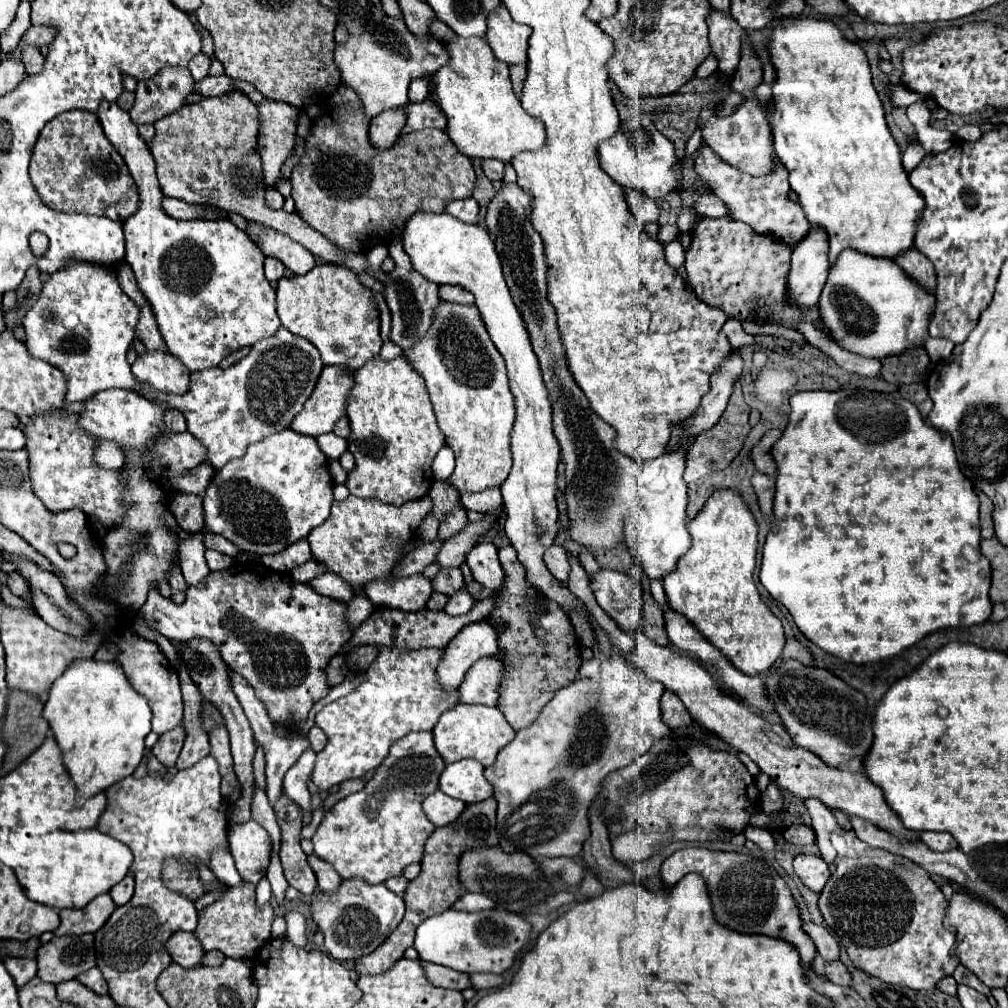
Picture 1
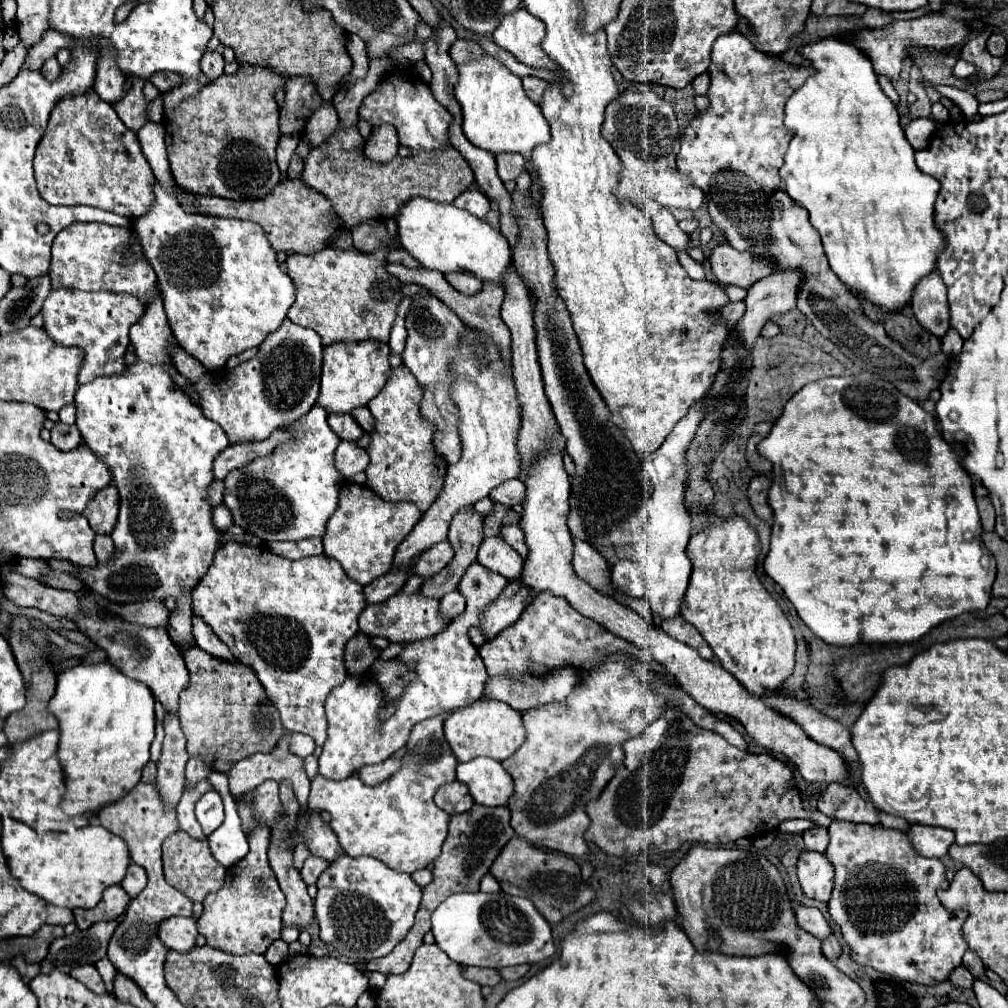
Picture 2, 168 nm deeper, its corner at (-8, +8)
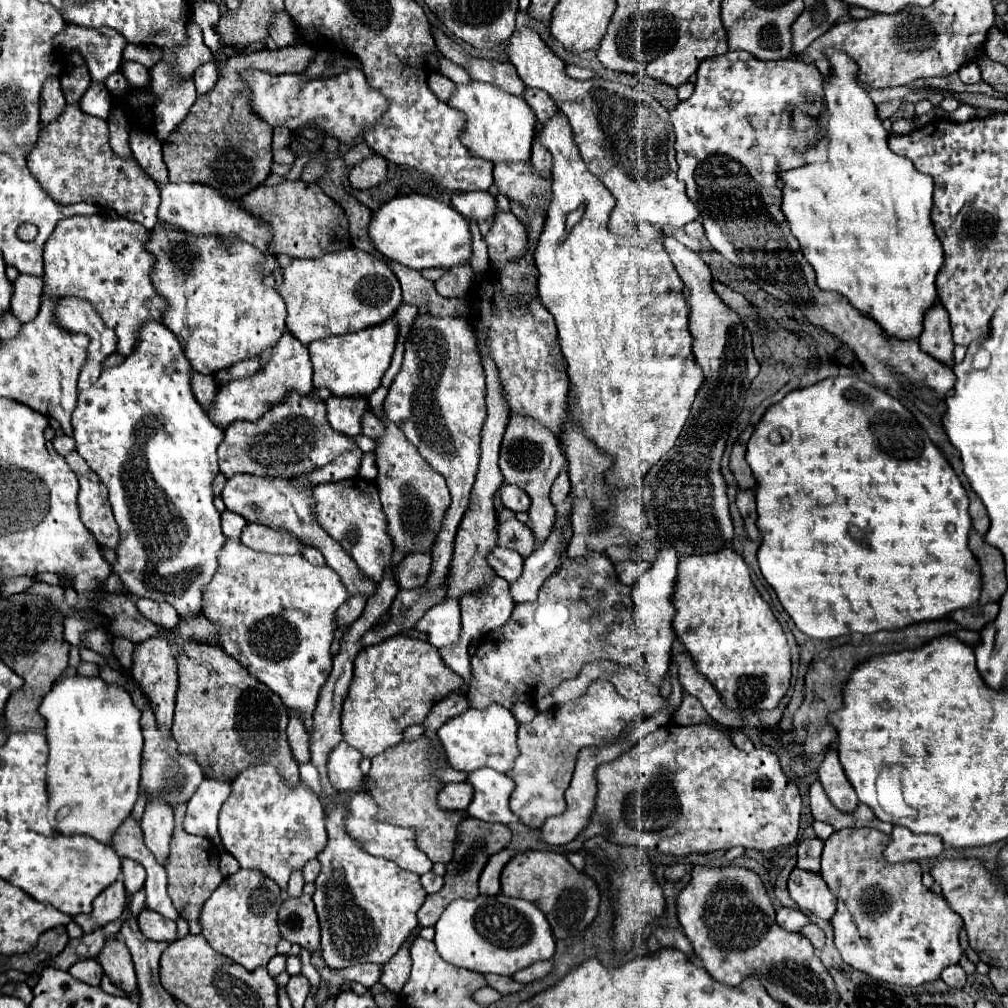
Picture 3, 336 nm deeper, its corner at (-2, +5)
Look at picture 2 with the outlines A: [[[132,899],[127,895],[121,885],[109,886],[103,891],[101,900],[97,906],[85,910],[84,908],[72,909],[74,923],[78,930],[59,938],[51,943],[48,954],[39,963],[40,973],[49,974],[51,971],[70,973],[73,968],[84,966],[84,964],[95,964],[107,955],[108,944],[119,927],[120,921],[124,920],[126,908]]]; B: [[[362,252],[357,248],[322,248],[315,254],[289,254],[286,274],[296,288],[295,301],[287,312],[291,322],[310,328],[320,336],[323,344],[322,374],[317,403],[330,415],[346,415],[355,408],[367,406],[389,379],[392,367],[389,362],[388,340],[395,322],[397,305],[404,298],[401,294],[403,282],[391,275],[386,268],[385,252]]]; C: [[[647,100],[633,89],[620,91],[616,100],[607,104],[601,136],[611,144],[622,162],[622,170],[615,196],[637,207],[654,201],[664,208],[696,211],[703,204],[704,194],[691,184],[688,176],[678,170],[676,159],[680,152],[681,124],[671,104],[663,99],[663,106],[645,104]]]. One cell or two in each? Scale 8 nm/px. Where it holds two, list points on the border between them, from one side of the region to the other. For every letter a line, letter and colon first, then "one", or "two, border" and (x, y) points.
A: two, border (125, 913), (115, 919), (95, 922), (86, 929), (78, 930)
B: two, border (387, 343), (378, 339), (368, 338), (356, 341), (334, 341), (324, 347)
C: one

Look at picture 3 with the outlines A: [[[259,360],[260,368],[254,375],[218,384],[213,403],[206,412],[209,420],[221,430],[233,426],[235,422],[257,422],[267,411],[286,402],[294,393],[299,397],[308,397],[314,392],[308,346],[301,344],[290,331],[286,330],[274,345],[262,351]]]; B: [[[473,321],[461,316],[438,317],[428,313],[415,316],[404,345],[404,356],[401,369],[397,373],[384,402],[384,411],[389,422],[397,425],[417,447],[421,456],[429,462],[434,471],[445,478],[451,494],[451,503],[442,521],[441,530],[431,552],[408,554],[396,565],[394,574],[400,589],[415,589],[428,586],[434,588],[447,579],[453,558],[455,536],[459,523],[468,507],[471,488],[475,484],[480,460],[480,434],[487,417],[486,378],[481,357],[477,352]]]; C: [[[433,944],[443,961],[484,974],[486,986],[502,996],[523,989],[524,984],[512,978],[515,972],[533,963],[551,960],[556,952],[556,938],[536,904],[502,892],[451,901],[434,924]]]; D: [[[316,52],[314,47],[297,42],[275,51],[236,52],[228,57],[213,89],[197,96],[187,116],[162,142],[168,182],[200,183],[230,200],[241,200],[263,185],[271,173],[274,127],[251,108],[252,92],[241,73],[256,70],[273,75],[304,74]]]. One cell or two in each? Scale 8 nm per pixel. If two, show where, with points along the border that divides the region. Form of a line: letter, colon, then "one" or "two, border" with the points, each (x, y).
A: one
B: two, border (430, 552), (431, 569), (426, 585)
C: two, border (484, 974), (496, 973), (511, 976)
D: one

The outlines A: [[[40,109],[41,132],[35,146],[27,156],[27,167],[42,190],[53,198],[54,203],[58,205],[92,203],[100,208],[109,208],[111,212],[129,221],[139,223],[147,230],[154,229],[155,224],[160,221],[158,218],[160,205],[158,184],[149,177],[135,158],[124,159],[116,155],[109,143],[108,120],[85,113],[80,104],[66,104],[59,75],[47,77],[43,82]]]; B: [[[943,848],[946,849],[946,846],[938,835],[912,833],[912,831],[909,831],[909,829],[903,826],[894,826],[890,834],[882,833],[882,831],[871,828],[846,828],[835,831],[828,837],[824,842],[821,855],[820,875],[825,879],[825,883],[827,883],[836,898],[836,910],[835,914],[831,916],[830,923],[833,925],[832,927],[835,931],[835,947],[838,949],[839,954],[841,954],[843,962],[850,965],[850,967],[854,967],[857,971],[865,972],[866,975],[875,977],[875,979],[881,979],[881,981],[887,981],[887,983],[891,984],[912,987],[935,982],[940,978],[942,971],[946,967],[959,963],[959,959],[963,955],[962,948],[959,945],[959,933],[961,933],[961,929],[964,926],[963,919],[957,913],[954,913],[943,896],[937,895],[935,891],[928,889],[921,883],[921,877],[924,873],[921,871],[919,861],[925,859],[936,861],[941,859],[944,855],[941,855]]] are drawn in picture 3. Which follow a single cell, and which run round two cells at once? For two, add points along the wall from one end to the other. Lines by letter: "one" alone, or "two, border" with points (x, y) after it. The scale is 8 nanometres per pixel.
A: two, border (66, 104), (57, 116), (41, 125)
B: two, border (890, 834), (890, 840), (883, 851), (884, 856), (891, 862), (918, 862)

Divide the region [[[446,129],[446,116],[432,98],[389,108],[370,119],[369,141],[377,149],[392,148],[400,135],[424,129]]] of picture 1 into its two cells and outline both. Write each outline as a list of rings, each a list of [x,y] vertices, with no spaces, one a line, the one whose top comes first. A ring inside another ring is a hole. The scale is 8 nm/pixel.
[[[432,98],[422,102],[409,102],[404,108],[407,111],[407,122],[402,135],[431,128],[446,129],[446,116]]]
[[[404,106],[389,108],[370,119],[369,141],[377,149],[392,148],[407,122]]]

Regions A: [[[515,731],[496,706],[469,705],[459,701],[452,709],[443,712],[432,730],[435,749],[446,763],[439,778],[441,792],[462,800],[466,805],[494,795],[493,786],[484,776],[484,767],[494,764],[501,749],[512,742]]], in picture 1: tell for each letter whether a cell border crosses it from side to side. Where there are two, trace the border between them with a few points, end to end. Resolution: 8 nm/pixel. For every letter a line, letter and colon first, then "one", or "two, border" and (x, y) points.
A: two, border (446, 763), (462, 757), (473, 757), (483, 767)

